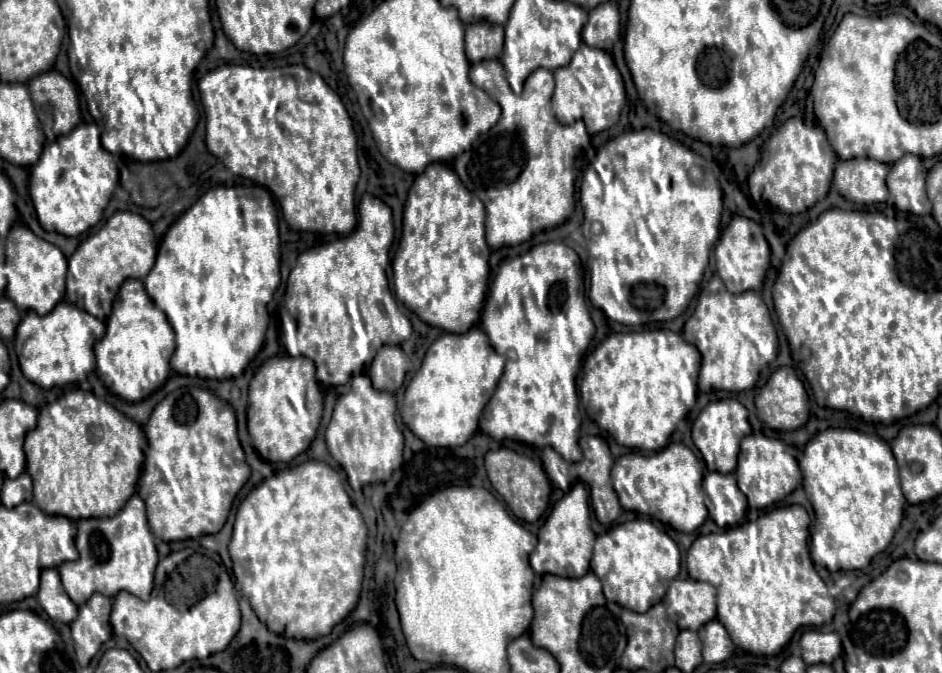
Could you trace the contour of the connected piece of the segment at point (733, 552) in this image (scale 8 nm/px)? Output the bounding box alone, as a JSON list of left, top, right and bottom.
[687,505,835,655]

